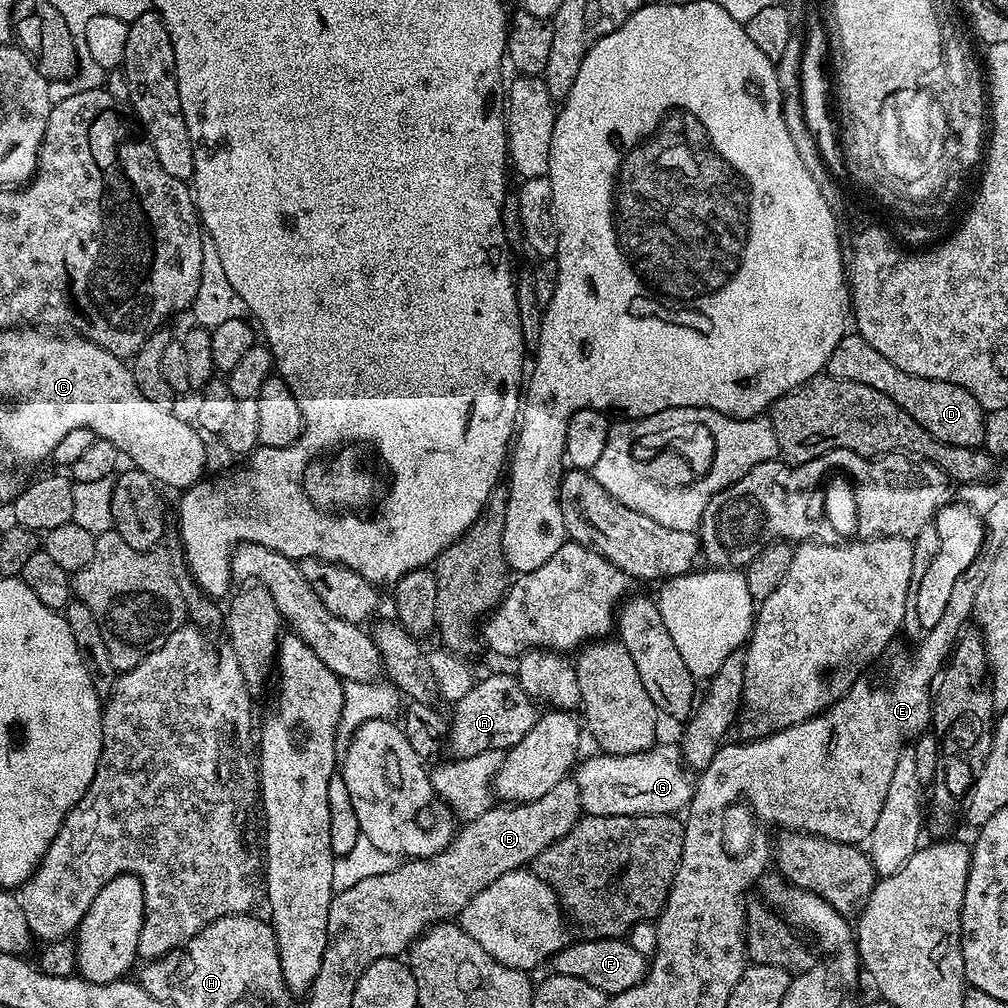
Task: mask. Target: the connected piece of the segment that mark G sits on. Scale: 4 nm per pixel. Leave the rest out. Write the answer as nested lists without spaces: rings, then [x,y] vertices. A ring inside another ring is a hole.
[[[657,742],[648,751],[625,756],[597,755],[589,760],[581,759],[574,768],[580,803],[587,815],[666,816],[679,813],[691,804],[694,776],[686,767],[679,743]]]

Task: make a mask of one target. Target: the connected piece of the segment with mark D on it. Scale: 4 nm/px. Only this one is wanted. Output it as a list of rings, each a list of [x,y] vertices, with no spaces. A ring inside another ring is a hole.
[[[845,334],[834,346],[834,354],[828,359],[827,375],[839,380],[862,382],[862,386],[870,386],[878,390],[878,394],[886,394],[886,398],[893,400],[918,426],[922,426],[935,440],[950,446],[964,446],[978,448],[984,442],[983,408],[969,392],[962,386],[954,386],[950,382],[918,378],[914,374],[906,374],[906,370],[898,370],[890,358],[882,358],[870,342],[866,342],[858,334]]]

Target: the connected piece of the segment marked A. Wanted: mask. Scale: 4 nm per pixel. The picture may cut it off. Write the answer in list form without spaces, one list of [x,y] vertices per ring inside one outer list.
[[[504,672],[498,673],[497,676],[488,676],[485,680],[484,677],[477,679],[470,694],[466,694],[466,698],[455,701],[454,708],[456,713],[450,716],[446,744],[449,749],[452,747],[451,755],[456,758],[513,748],[518,742],[522,742],[522,738],[526,738],[526,734],[530,734],[538,719],[537,701],[528,696],[515,675],[507,676]]]

